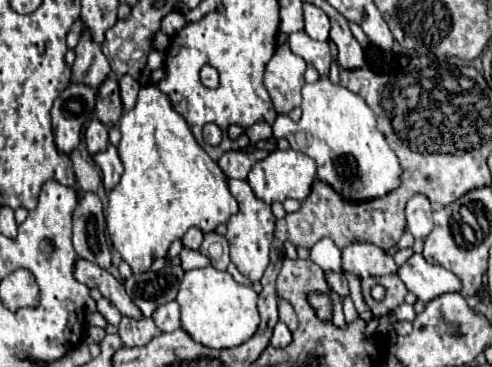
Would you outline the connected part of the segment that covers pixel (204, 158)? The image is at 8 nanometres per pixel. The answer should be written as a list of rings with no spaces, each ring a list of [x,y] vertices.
[[[153,50],[141,72],[147,78],[147,82],[141,82],[137,104],[135,108],[127,110],[119,120],[121,142],[117,148],[125,172],[119,184],[109,192],[109,206],[105,216],[113,248],[133,268],[135,274],[145,272],[149,268],[149,262],[153,262],[153,258],[165,256],[171,242],[183,238],[183,234],[189,228],[197,226],[203,234],[209,234],[219,224],[227,224],[227,220],[239,212],[239,204],[229,192],[227,176],[223,174],[223,170],[219,170],[217,162],[195,142],[195,136],[191,134],[185,118],[177,114],[177,110],[171,106],[171,100],[151,80],[151,72],[159,68],[163,68],[163,54]]]

